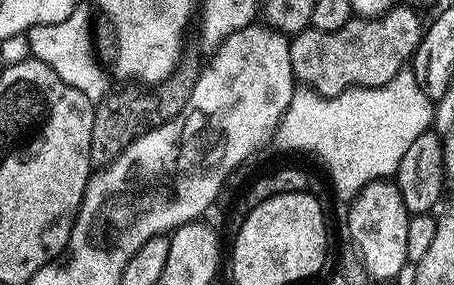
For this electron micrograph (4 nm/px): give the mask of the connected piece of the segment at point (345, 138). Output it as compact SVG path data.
M402 69L385 85L354 86L333 97L307 87L294 90L287 111L274 129L273 143L285 151L315 153L323 163L336 197L348 203L369 181L394 176L408 148L419 135L428 132L434 119L434 102L422 91L412 70Z

